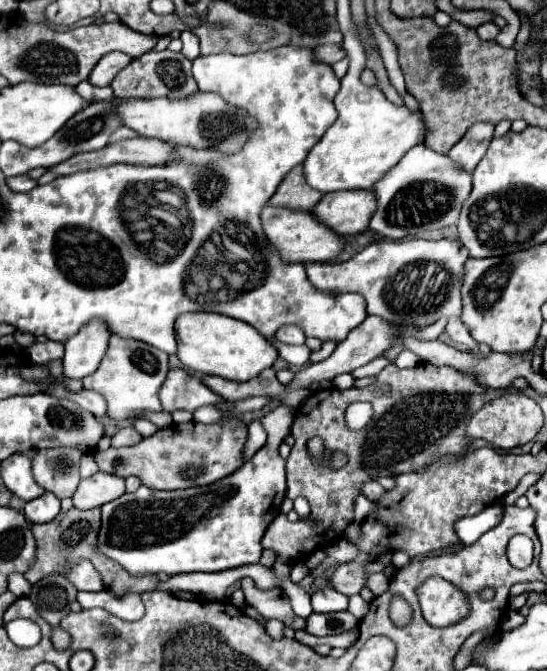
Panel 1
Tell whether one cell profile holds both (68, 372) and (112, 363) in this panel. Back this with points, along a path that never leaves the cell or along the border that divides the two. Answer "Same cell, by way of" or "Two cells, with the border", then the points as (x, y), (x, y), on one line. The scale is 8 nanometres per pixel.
Two cells, with the border (82, 381), (83, 378), (93, 374), (99, 367), (112, 335)

